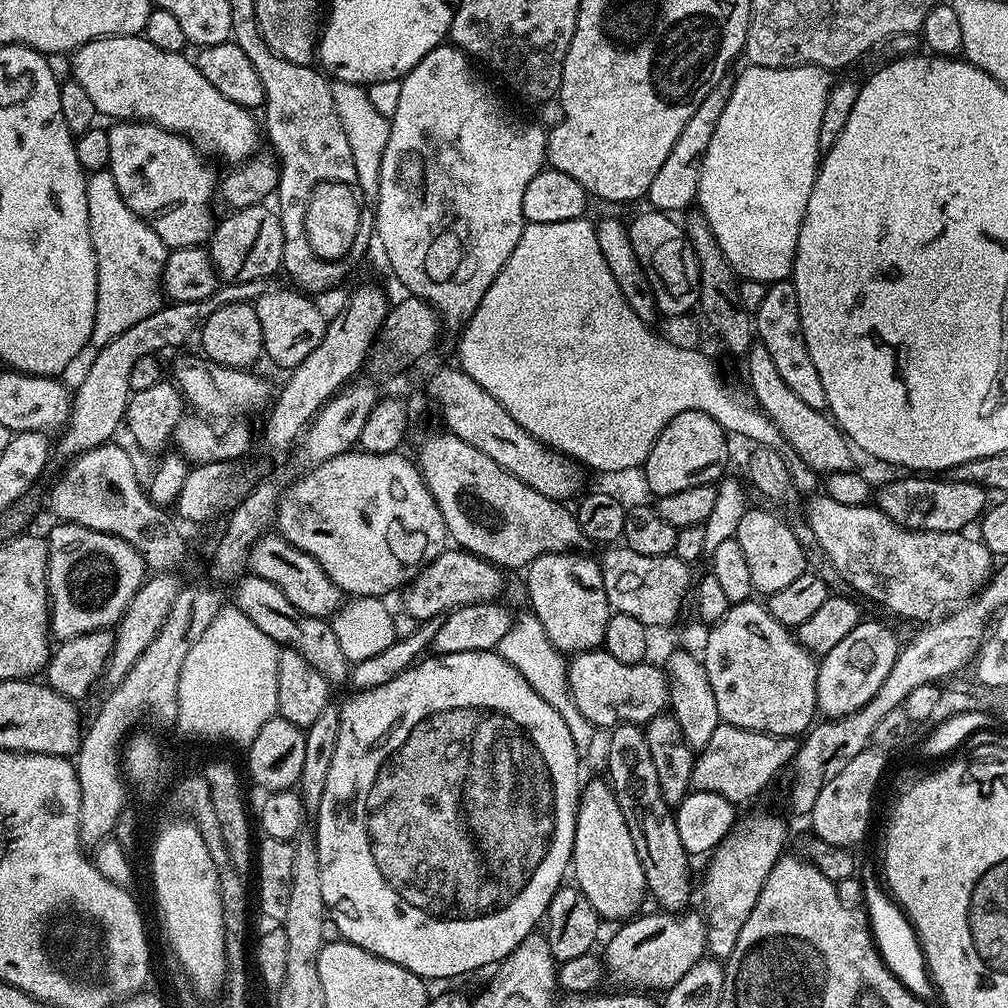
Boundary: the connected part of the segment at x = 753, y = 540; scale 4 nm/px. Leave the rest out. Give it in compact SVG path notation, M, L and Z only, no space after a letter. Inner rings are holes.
M756 506L749 507L742 522L738 522L734 538L746 554L746 563L750 565L750 582L757 593L771 594L782 590L806 571L802 546L795 538L792 527L788 520L779 520L774 513L763 512Z

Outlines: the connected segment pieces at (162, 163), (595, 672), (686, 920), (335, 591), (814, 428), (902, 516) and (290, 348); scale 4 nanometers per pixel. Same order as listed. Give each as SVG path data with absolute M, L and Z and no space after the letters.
M126 120L123 122L113 123L111 127L107 129L107 131L110 142L110 156L109 156L107 171L112 173L112 177L114 178L114 186L118 186L118 194L122 198L122 202L126 202L126 206L130 206L130 210L134 210L134 214L139 218L139 220L144 220L145 222L147 222L148 225L151 226L152 229L154 230L154 234L158 234L158 238L162 238L162 242L170 250L173 248L199 248L201 246L207 245L209 241L211 241L212 239L212 230L214 227L214 219L212 220L212 200L214 204L214 197L217 195L218 192L218 175L216 176L215 170L212 169L211 166L208 165L206 161L200 160L202 156L201 153L198 151L197 145L194 144L191 140L189 140L187 136L179 132L171 132L170 130L166 130L165 128L158 127L157 124L149 124L147 122L141 122L139 120Z
M603 650L575 653L567 661L568 685L570 694L574 698L574 706L582 710L582 714L597 729L611 730L617 724L645 725L649 720L661 715L669 707L668 678L663 667L652 665L652 662L643 664L627 664L618 662L618 658L610 658L610 654Z
M655 910L649 916L645 914L637 915L635 918L629 918L619 925L620 928L608 940L608 945L602 951L602 963L609 977L613 976L617 980L617 985L631 986L636 990L667 990L690 970L699 960L705 959L708 943L706 942L706 930L708 925L699 911L685 910L679 914Z
M265 534L252 545L248 553L247 567L251 575L266 578L266 582L274 582L274 586L278 586L278 590L286 594L290 606L294 606L302 614L331 618L342 607L340 588L330 582L326 570L322 570L322 566L318 566L318 562L314 562L310 554L298 550L279 534Z
M753 342L748 351L746 363L748 363L748 384L752 387L751 399L755 407L772 420L774 426L785 436L786 442L798 452L803 462L806 462L806 465L817 474L849 471L853 467L854 448L848 437L821 409L806 406L802 398L797 398L790 391L790 386L786 386L786 382L782 382L782 378L778 375L778 369L770 359L766 346Z
M908 474L905 477L905 480L890 481L881 492L879 489L878 498L880 494L880 501L878 501L878 507L895 524L909 528L912 532L964 532L967 529L967 524L975 525L989 507L989 493L981 484L958 482L951 478L929 478L924 474Z
M276 288L273 292L272 289L265 290L254 301L258 326L262 326L263 355L269 356L278 367L284 368L283 370L297 368L299 364L306 362L306 358L313 353L314 346L322 342L328 329L326 315L324 316L323 310L312 301L315 299L303 291L288 288Z

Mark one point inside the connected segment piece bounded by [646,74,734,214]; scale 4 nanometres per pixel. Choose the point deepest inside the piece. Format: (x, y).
(674, 188)

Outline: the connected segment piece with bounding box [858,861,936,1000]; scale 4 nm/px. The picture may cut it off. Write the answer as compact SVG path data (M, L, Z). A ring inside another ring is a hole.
M863 861L859 865L858 878L863 882L864 910L868 917L872 939L876 943L876 948L879 950L884 964L887 965L908 992L923 1000L930 999L931 995L935 995L935 985L932 983L931 977L927 972L927 965L924 963L924 951L920 947L919 936L916 935L915 929L909 922L908 917L881 886L877 869L875 872L872 863L864 863Z

